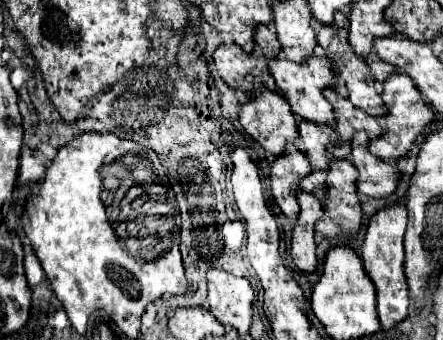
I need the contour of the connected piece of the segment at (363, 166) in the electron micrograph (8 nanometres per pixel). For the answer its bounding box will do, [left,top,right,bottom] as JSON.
[350,132,400,198]

